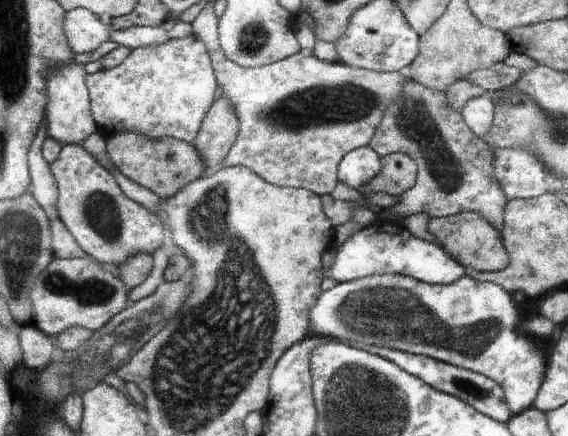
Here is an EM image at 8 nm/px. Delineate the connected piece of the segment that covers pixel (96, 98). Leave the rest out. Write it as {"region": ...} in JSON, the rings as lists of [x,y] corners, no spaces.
{"region":[[[194,34],[181,39],[168,39],[159,45],[148,45],[147,47],[138,47],[132,49],[130,54],[124,58],[124,60],[114,68],[111,69],[101,69],[96,73],[93,73],[85,78],[88,88],[90,90],[91,97],[91,112],[95,117],[95,124],[100,126],[100,134],[105,138],[105,132],[110,129],[119,130],[133,130],[138,131],[151,137],[174,137],[181,141],[186,141],[191,145],[194,139],[198,138],[198,128],[200,128],[200,122],[204,120],[208,108],[214,104],[214,98],[216,98],[216,88],[218,88],[218,78],[215,76],[214,64],[210,57],[210,52],[204,40],[196,37]]]}

